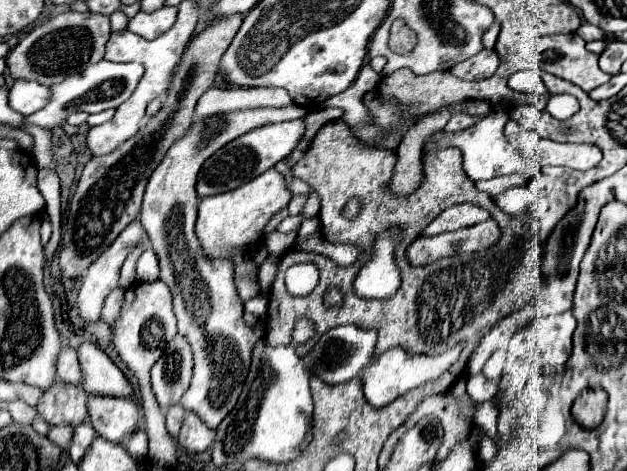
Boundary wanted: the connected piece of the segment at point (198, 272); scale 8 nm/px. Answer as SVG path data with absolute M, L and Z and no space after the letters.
M287 105L233 111L195 121L189 131L171 145L159 167L149 177L143 195L139 221L157 253L161 265L159 279L173 293L179 335L187 337L193 349L195 367L191 385L183 395L183 409L199 415L201 421L211 429L217 429L227 413L235 407L251 363L251 345L255 345L255 341L259 341L263 335L247 335L247 325L241 319L243 303L237 297L232 261L207 257L193 233L191 219L195 219L197 173L209 155L233 141L237 135L271 123L301 119L305 115L307 110L303 107Z

